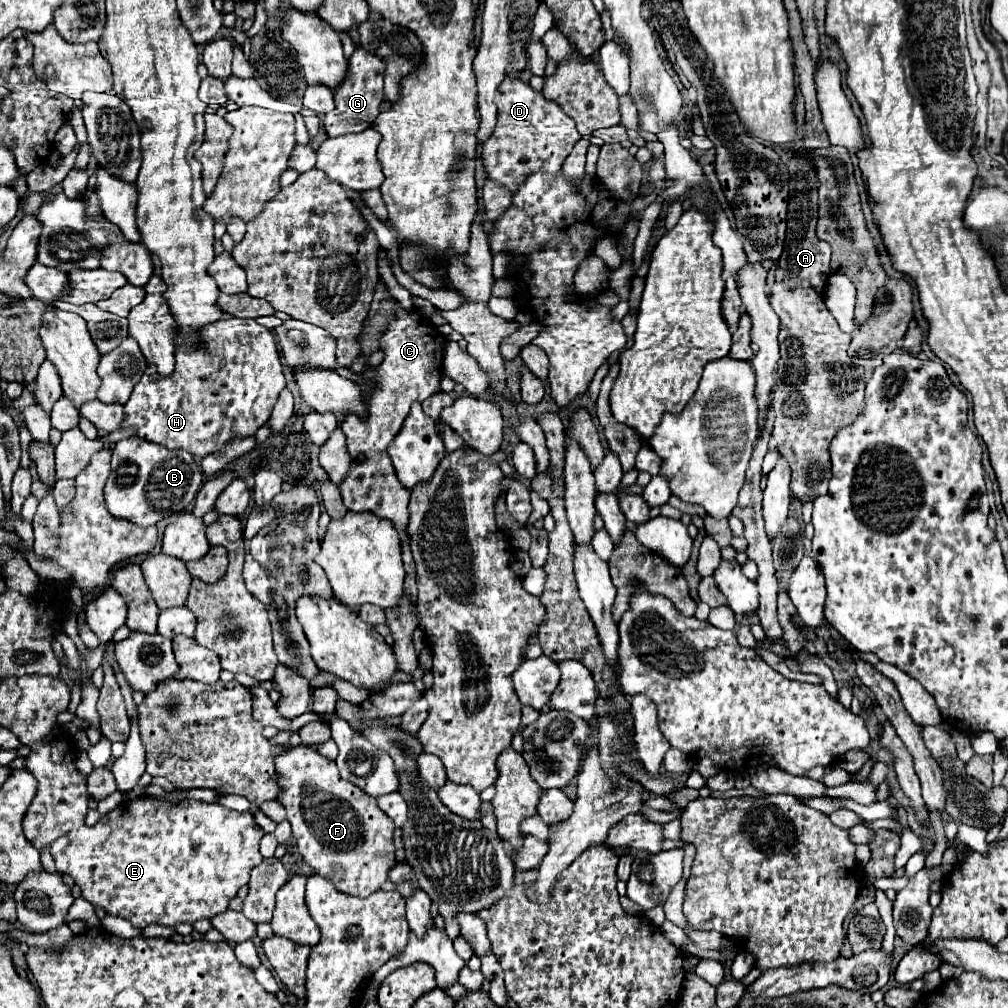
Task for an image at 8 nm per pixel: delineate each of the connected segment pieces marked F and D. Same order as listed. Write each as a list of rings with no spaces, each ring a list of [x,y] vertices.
[[[282,745],[284,751],[276,755],[274,767],[276,775],[280,777],[280,795],[276,801],[286,809],[286,819],[292,825],[292,835],[296,837],[296,847],[302,859],[314,869],[314,873],[322,875],[324,879],[330,879],[334,887],[340,893],[356,895],[356,897],[368,897],[374,891],[380,889],[380,885],[388,879],[388,871],[394,867],[394,823],[380,811],[376,799],[356,787],[350,781],[344,781],[338,773],[338,767],[334,761],[322,757],[316,747],[290,747]]]
[[[506,79],[498,93],[498,123],[482,147],[482,163],[492,181],[516,191],[524,179],[542,169],[544,179],[552,181],[574,143],[580,139],[576,123],[556,103],[546,101],[520,79]]]

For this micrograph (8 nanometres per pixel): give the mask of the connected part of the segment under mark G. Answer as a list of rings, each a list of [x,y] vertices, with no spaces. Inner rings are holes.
[[[358,47],[354,51],[354,55],[350,57],[348,75],[344,77],[344,83],[340,83],[340,87],[336,89],[336,97],[334,97],[336,107],[324,115],[324,129],[326,129],[328,137],[360,133],[360,131],[366,131],[368,127],[372,127],[372,121],[380,113],[380,103],[384,101],[382,75],[384,75],[382,59],[378,59],[376,55],[366,53],[362,47]]]

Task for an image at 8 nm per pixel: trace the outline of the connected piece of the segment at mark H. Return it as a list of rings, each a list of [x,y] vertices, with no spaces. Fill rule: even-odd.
[[[220,319],[198,329],[196,337],[188,339],[192,327],[176,327],[176,367],[170,377],[152,375],[152,369],[146,369],[140,383],[136,383],[132,397],[124,405],[124,423],[120,429],[134,429],[134,435],[164,445],[168,449],[184,449],[194,457],[224,455],[224,447],[232,439],[244,439],[254,435],[272,413],[280,391],[286,387],[284,369],[276,349],[276,339],[270,329],[258,325],[254,319]]]

